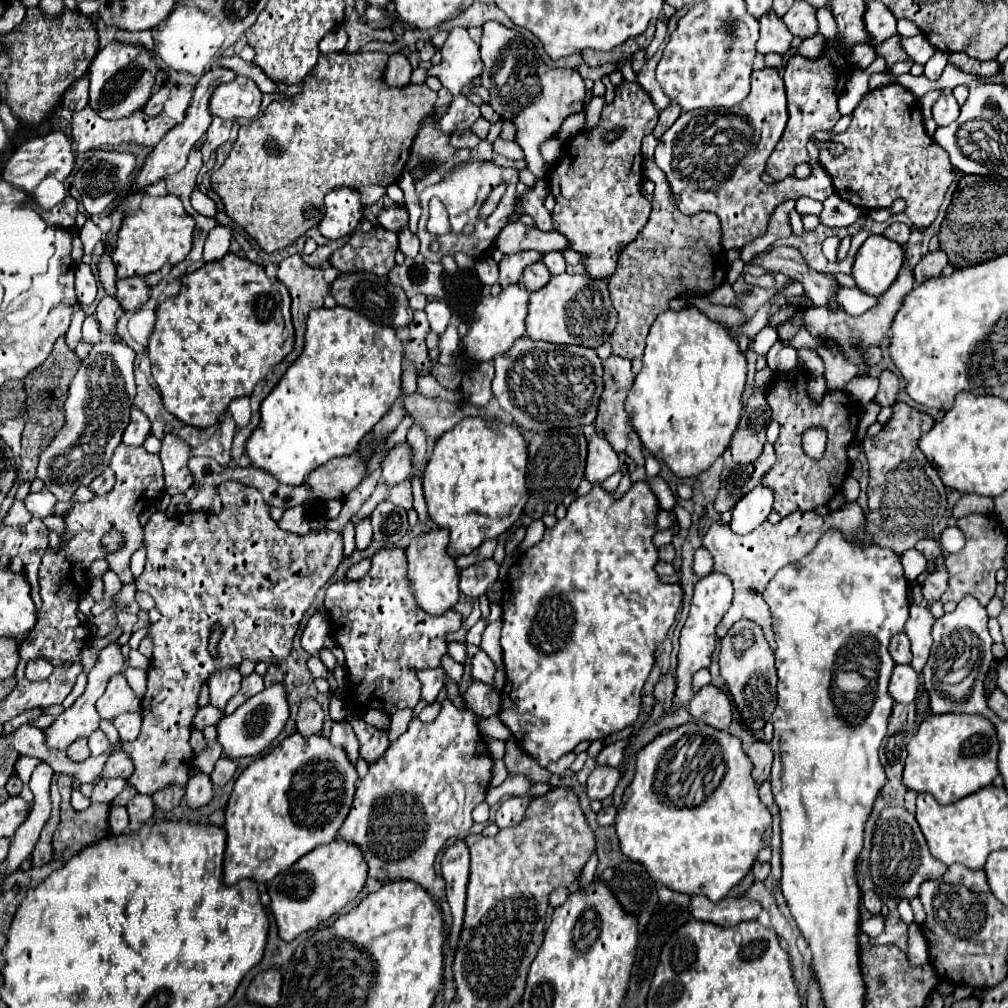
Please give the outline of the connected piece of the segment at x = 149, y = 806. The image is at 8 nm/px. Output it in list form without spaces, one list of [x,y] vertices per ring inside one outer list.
[[[136,794],[128,804],[128,816],[130,816],[130,822],[132,824],[144,824],[152,818],[154,814],[154,800],[152,796],[146,796],[146,794]]]

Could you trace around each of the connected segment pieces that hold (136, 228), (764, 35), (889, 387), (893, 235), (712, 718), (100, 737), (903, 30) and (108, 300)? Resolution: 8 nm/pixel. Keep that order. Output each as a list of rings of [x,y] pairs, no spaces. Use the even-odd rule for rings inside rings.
[[[142,194],[140,208],[124,218],[118,238],[112,250],[112,262],[116,266],[118,278],[130,276],[146,276],[158,272],[164,264],[178,264],[182,262],[190,248],[192,248],[192,232],[194,232],[194,218],[184,210],[182,200],[174,194],[166,196],[150,196]]]
[[[772,10],[772,12],[766,12],[758,22],[760,22],[760,38],[758,38],[756,50],[760,54],[788,52],[790,42],[792,42],[792,34],[786,28],[786,24],[782,22],[782,18],[778,18],[776,12]]]
[[[884,370],[880,374],[880,388],[878,388],[878,394],[876,394],[876,402],[880,406],[892,406],[896,402],[896,394],[898,394],[898,388],[900,388],[900,380],[894,372],[890,370]]]
[[[892,222],[892,224],[886,228],[884,236],[904,246],[904,244],[908,242],[908,236],[910,236],[910,226],[908,226],[908,224],[902,224],[902,222]]]
[[[704,686],[688,704],[688,712],[700,720],[710,724],[716,730],[728,730],[732,722],[732,704],[728,696],[716,686]]]
[[[94,730],[90,734],[90,738],[88,738],[88,746],[90,746],[92,756],[100,756],[100,754],[104,754],[108,750],[110,742],[108,742],[108,738],[106,738],[106,734],[102,730]]]
[[[902,18],[902,20],[898,20],[898,34],[900,34],[900,36],[904,36],[904,38],[918,36],[918,34],[920,34],[920,28],[918,28],[918,26],[914,26],[910,20]]]
[[[104,296],[98,306],[96,306],[96,318],[98,318],[98,324],[102,330],[106,332],[112,332],[116,328],[116,320],[118,320],[118,310],[120,310],[120,304],[114,296]]]

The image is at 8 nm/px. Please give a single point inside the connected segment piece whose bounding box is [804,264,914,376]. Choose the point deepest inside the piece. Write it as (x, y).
(869, 329)

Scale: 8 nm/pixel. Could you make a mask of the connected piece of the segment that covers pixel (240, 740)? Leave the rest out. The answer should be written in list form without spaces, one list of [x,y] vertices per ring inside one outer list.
[[[278,682],[270,688],[264,688],[260,694],[246,700],[246,704],[242,704],[234,714],[222,716],[220,722],[216,724],[218,742],[222,746],[224,756],[230,760],[238,760],[238,758],[260,754],[282,732],[288,718],[290,718],[290,702],[288,702],[286,686]]]

